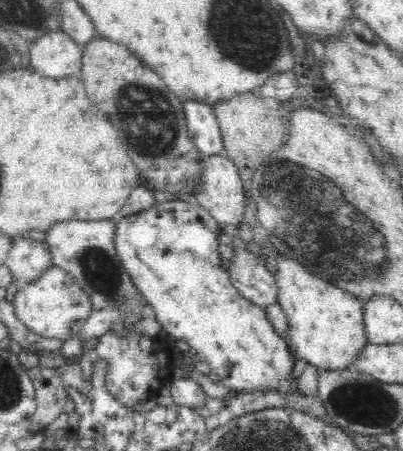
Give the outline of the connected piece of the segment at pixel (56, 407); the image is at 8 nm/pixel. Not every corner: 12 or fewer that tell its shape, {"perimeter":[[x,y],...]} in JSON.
{"perimeter":[[26,369],[35,386],[31,432],[63,414],[68,392],[60,370]]}

